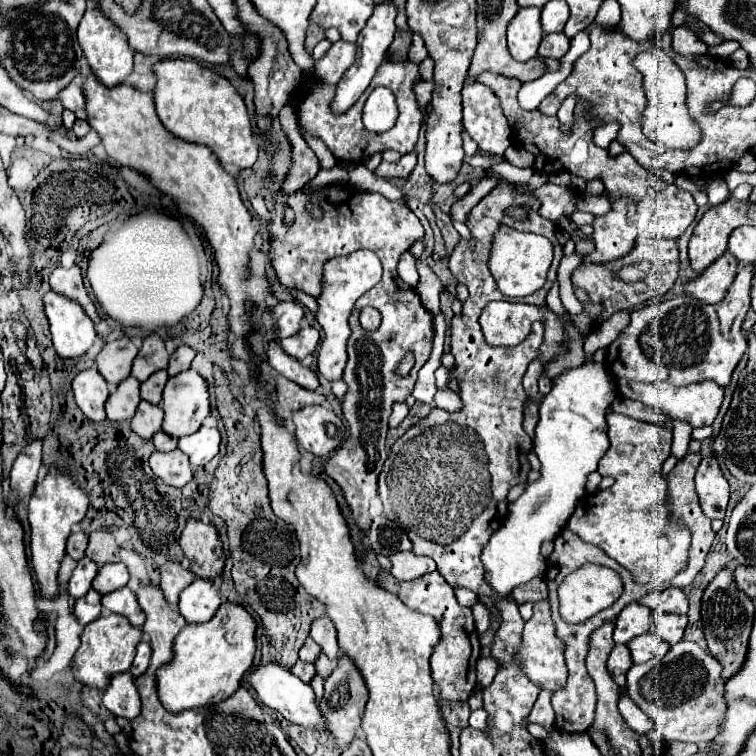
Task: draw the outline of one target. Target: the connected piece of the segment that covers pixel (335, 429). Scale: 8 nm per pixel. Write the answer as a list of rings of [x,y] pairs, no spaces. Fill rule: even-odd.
[[[329,404],[305,406],[293,412],[297,442],[315,456],[335,452],[345,440],[345,424],[335,416]]]

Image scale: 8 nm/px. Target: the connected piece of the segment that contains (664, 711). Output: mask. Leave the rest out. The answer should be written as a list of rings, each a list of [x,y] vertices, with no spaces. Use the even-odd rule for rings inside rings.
[[[681,640],[665,654],[663,660],[633,664],[627,672],[627,694],[653,720],[655,732],[667,742],[695,742],[707,746],[725,714],[721,664],[695,642]]]

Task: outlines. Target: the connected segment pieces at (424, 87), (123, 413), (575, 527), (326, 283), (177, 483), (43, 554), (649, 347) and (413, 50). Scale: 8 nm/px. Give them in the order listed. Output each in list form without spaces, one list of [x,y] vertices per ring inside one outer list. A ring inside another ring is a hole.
[[[419,80],[415,84],[415,98],[419,102],[421,114],[425,114],[425,104],[431,102],[431,92],[433,92],[434,87],[434,82],[429,82],[429,80]]]
[[[129,376],[109,394],[107,404],[105,404],[107,418],[109,420],[131,420],[139,402],[141,402],[139,380]]]
[[[609,412],[609,440],[611,446],[599,462],[599,474],[613,476],[615,484],[603,492],[583,496],[569,518],[567,526],[587,544],[601,548],[609,558],[625,562],[639,582],[669,582],[687,562],[687,548],[691,536],[685,526],[669,522],[667,482],[661,476],[661,464],[671,455],[671,430],[633,420],[629,416]]]
[[[357,250],[347,256],[333,258],[323,266],[323,290],[317,300],[317,322],[323,330],[319,348],[319,372],[327,380],[337,380],[347,364],[347,340],[351,336],[349,316],[355,300],[381,280],[381,262],[370,250]]]
[[[175,448],[173,452],[153,452],[149,458],[149,466],[165,484],[175,488],[185,486],[193,476],[189,458],[179,448]]]
[[[51,468],[43,484],[35,486],[35,494],[29,502],[31,524],[31,564],[39,582],[39,594],[43,600],[53,600],[57,594],[57,570],[65,556],[65,540],[71,534],[71,526],[81,522],[89,506],[89,498],[77,488],[75,480],[63,474],[59,468]]]
[[[741,266],[725,298],[717,304],[701,304],[695,298],[677,296],[633,310],[629,314],[629,324],[607,350],[605,362],[609,370],[613,372],[613,346],[617,346],[617,360],[627,380],[671,382],[675,386],[713,380],[719,386],[727,386],[737,362],[747,350],[741,324],[751,302],[749,290],[753,274],[753,266]]]
[[[413,33],[412,45],[408,52],[408,59],[416,64],[422,62],[428,56],[425,42],[420,34]]]

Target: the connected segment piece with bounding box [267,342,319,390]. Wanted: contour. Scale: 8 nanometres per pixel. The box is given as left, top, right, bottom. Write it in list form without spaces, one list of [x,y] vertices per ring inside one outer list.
[[[269,342],[267,358],[269,358],[269,366],[277,374],[285,376],[287,380],[291,380],[291,382],[295,382],[295,384],[299,384],[299,386],[303,386],[307,390],[317,390],[319,388],[317,374],[311,368],[301,366],[301,362],[297,362],[295,358],[287,356],[277,342]]]

